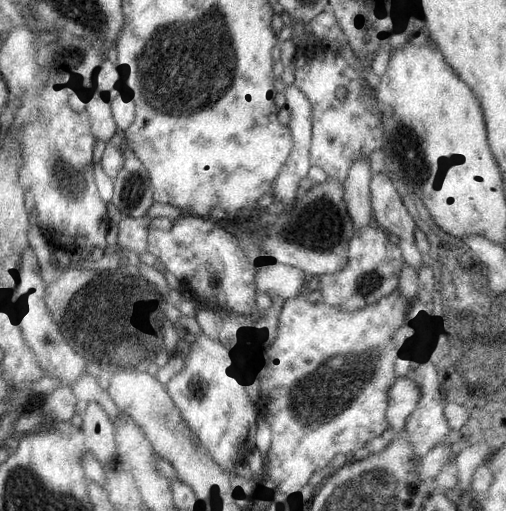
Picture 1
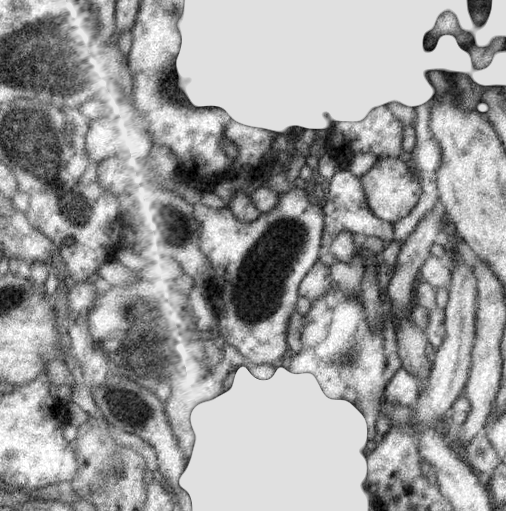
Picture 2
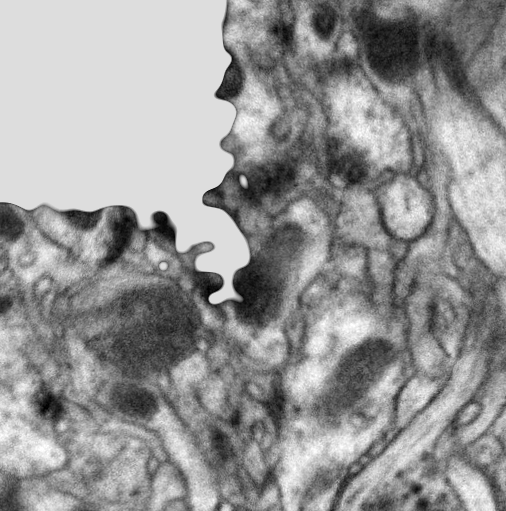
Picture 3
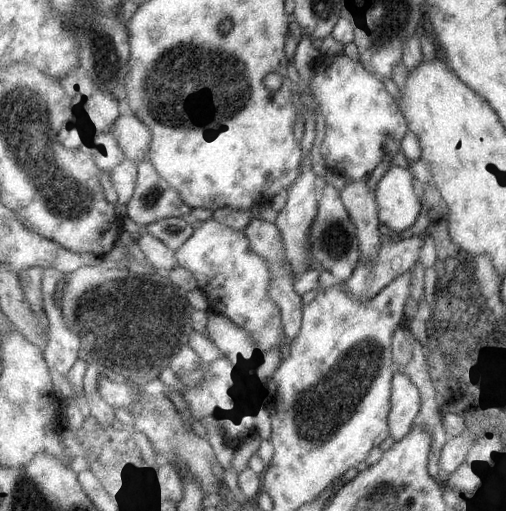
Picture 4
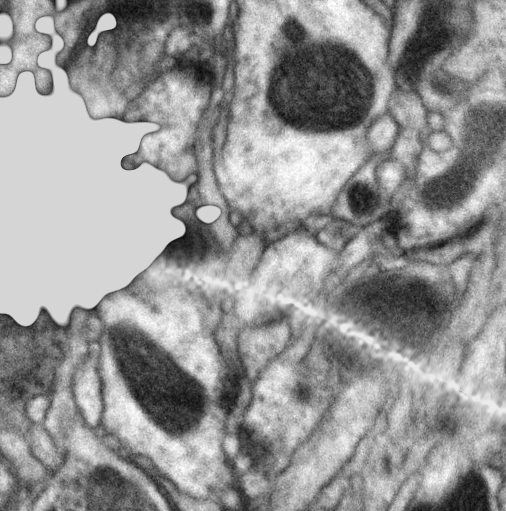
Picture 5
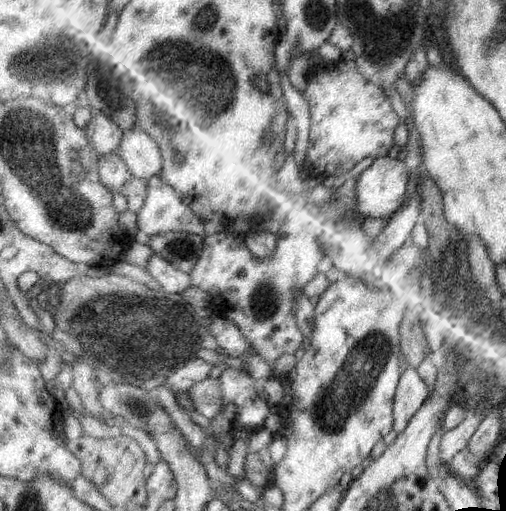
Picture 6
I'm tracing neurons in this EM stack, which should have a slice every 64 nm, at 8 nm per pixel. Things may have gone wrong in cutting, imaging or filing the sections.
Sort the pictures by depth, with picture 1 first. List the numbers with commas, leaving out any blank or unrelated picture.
1, 5, 4, 6, 3, 2

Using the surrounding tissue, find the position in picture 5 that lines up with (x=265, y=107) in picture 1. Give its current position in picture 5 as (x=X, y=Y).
(x=236, y=125)

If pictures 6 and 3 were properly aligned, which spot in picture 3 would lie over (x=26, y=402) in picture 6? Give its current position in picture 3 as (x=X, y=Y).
(x=20, y=400)

